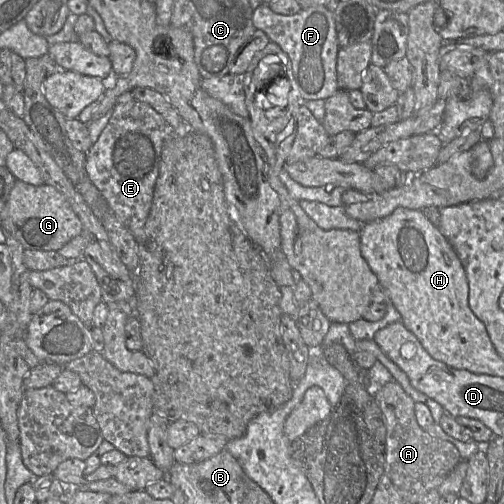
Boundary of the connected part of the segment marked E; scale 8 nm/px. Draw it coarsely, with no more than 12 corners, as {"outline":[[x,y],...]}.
{"outline":[[116,103],[89,179],[134,236],[151,209],[167,122]]}

